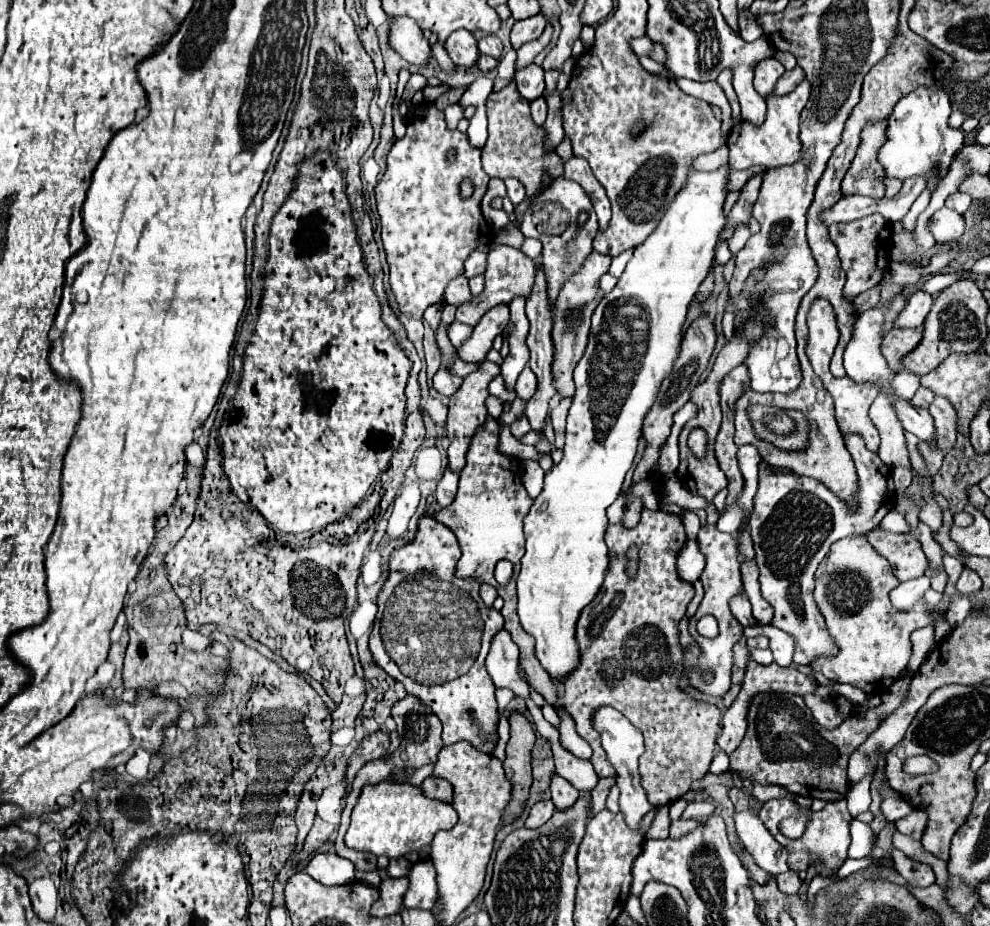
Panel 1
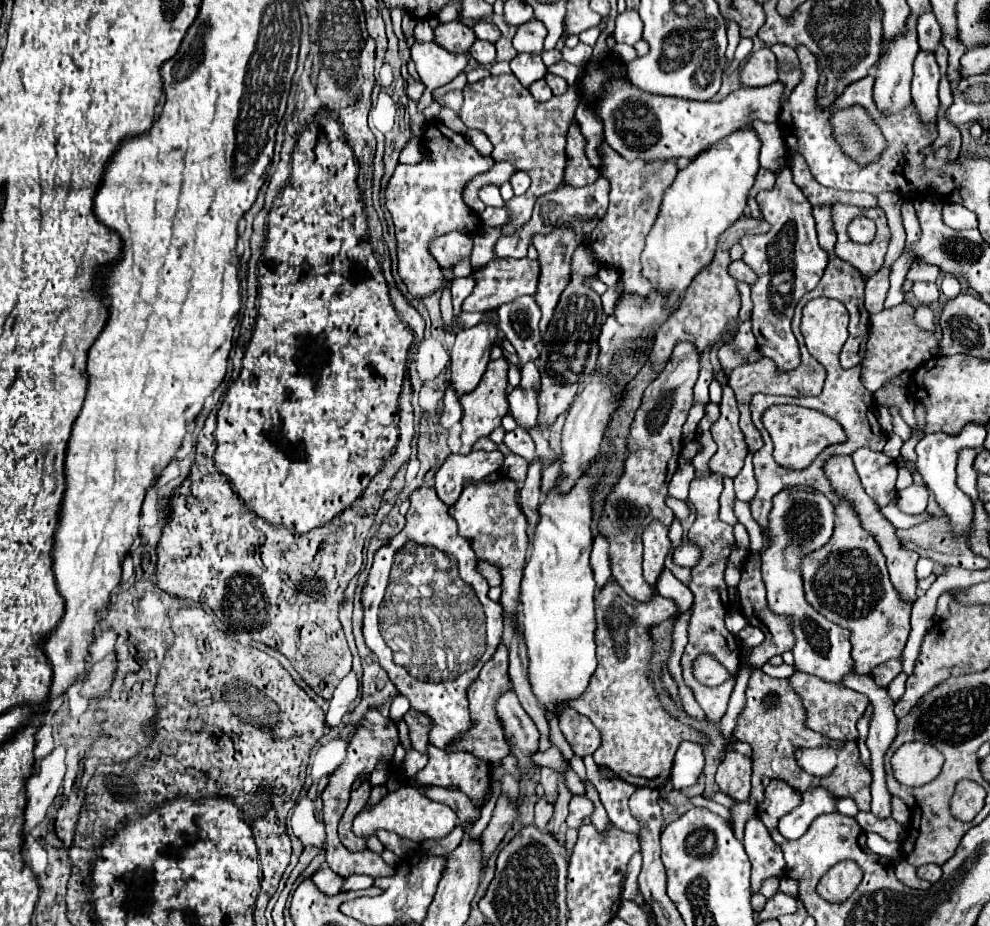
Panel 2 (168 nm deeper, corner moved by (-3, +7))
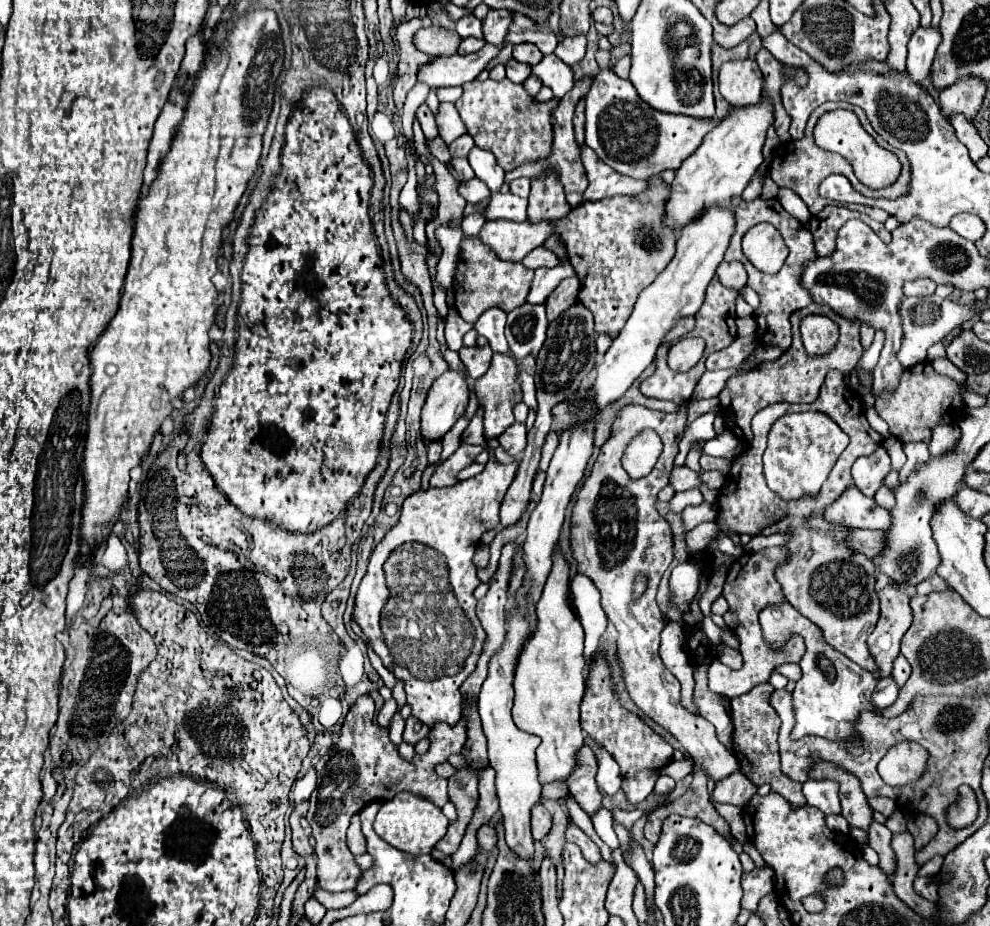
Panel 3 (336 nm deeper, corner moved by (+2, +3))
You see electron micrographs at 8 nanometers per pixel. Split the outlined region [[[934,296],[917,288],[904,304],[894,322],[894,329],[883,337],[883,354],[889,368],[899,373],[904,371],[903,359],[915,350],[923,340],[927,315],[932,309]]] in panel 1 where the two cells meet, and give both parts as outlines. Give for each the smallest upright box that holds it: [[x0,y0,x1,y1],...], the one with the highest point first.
[[894,288,934,328],[883,326,924,373]]

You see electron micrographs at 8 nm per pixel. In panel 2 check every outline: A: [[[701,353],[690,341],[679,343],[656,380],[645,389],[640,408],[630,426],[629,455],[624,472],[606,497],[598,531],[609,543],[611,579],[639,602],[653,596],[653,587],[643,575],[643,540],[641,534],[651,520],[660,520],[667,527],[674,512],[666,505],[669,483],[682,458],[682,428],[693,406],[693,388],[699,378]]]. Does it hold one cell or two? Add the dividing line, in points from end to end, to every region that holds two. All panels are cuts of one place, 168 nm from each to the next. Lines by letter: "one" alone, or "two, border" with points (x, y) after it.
A: one

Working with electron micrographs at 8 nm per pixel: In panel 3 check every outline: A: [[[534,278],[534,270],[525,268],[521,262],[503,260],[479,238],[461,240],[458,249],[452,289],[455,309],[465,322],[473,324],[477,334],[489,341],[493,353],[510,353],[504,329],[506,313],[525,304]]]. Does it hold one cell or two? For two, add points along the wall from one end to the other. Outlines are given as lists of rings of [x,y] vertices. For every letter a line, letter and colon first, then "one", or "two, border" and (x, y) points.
A: two, border (506, 312), (499, 307), (490, 307), (473, 325)

